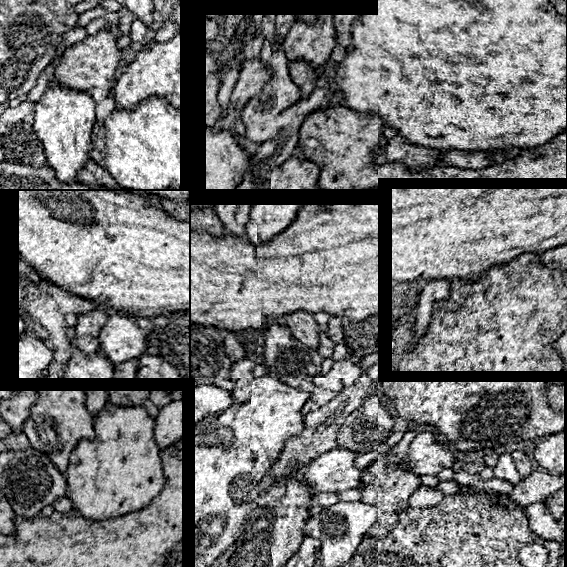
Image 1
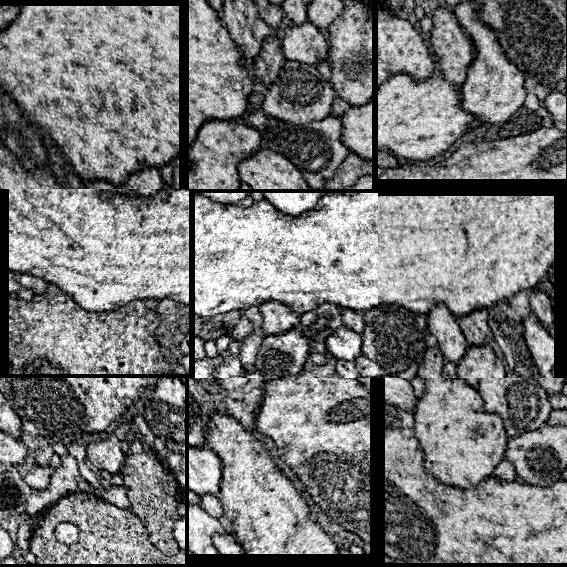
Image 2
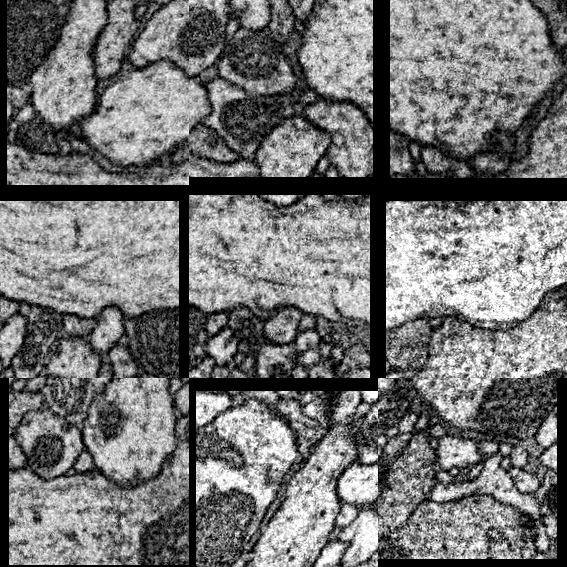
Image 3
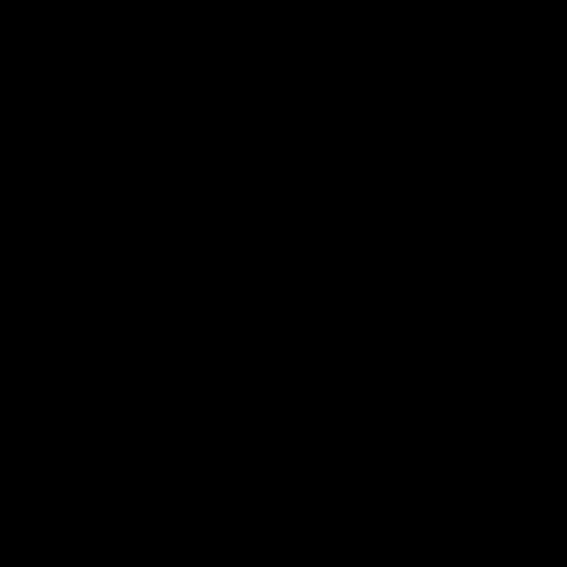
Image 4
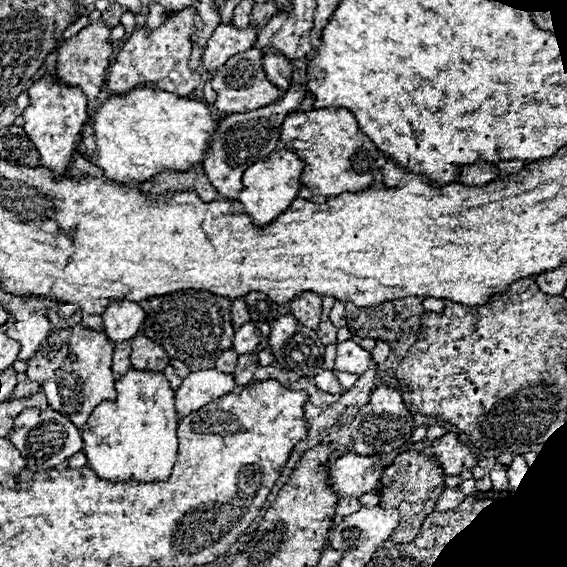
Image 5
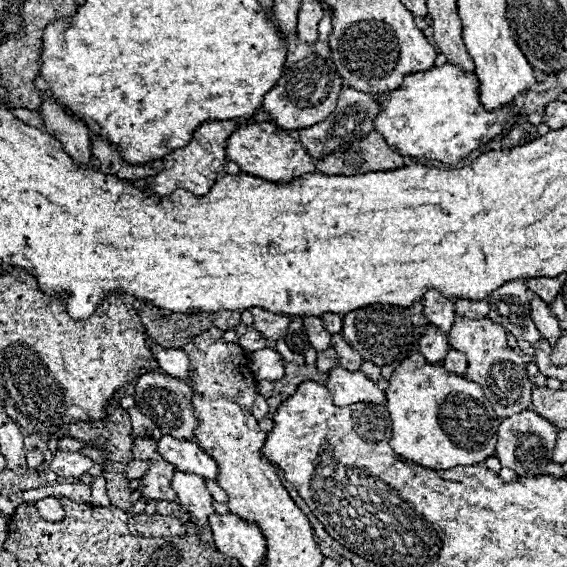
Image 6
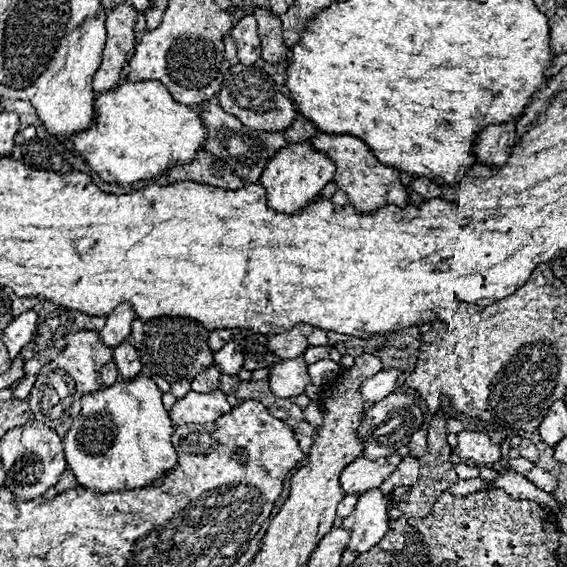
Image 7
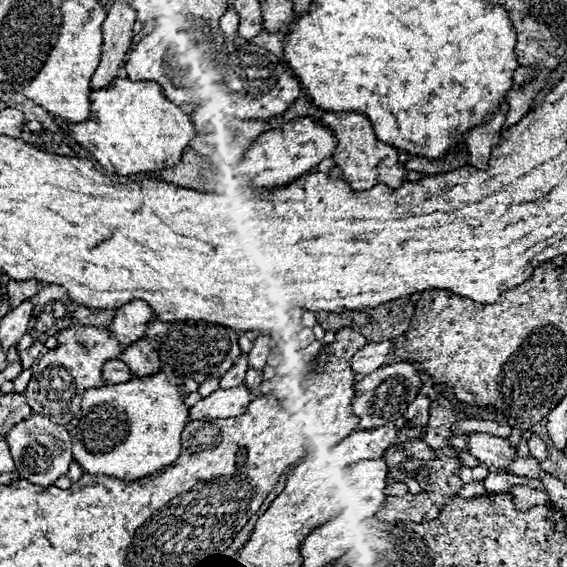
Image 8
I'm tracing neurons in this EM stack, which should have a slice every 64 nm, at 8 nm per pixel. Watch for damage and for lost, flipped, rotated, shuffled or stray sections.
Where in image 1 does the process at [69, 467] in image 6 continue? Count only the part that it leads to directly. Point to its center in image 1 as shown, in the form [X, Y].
[428, 458]

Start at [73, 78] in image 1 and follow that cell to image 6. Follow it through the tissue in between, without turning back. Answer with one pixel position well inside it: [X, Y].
[446, 26]

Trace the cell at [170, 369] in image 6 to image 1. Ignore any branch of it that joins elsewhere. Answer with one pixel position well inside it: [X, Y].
[344, 376]

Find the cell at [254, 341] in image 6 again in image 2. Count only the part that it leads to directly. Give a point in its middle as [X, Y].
[242, 329]

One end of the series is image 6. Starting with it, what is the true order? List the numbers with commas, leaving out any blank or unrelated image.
6, 8, 7, 3, 2, 5, 1

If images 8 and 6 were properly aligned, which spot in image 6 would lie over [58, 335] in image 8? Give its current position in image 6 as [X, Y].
[503, 332]

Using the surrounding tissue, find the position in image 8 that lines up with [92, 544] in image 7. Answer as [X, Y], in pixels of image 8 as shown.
[101, 533]

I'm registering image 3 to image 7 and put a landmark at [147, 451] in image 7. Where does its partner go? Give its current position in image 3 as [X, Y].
[154, 437]

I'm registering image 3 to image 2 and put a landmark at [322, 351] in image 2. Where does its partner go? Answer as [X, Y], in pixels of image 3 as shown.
[240, 359]

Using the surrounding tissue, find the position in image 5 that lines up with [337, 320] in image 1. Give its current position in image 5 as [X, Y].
[341, 301]

